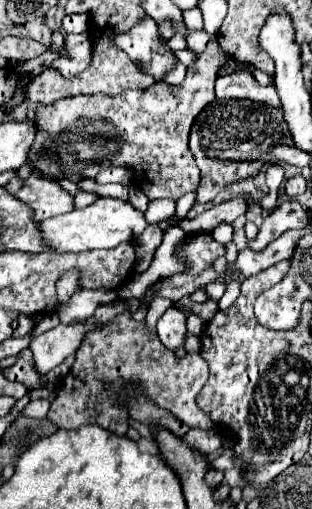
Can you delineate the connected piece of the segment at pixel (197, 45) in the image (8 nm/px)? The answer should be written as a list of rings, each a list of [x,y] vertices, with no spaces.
[[[189,30],[189,36],[186,37],[186,40],[188,48],[200,54],[206,49],[210,37],[207,36],[205,32],[191,32],[191,30]]]

